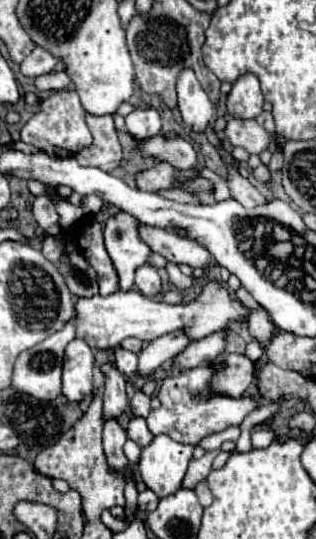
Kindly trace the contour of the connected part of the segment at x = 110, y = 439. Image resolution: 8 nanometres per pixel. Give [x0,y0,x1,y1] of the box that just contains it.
[103,419,129,477]

